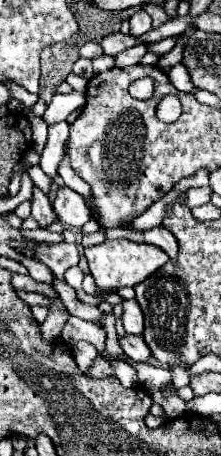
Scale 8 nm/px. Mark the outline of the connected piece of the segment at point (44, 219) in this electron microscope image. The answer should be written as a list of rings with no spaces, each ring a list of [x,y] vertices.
[[[33,187],[33,211],[31,211],[31,217],[39,223],[41,229],[47,229],[53,221],[57,221],[57,215],[49,205],[47,195],[43,191],[39,191],[37,187]]]

